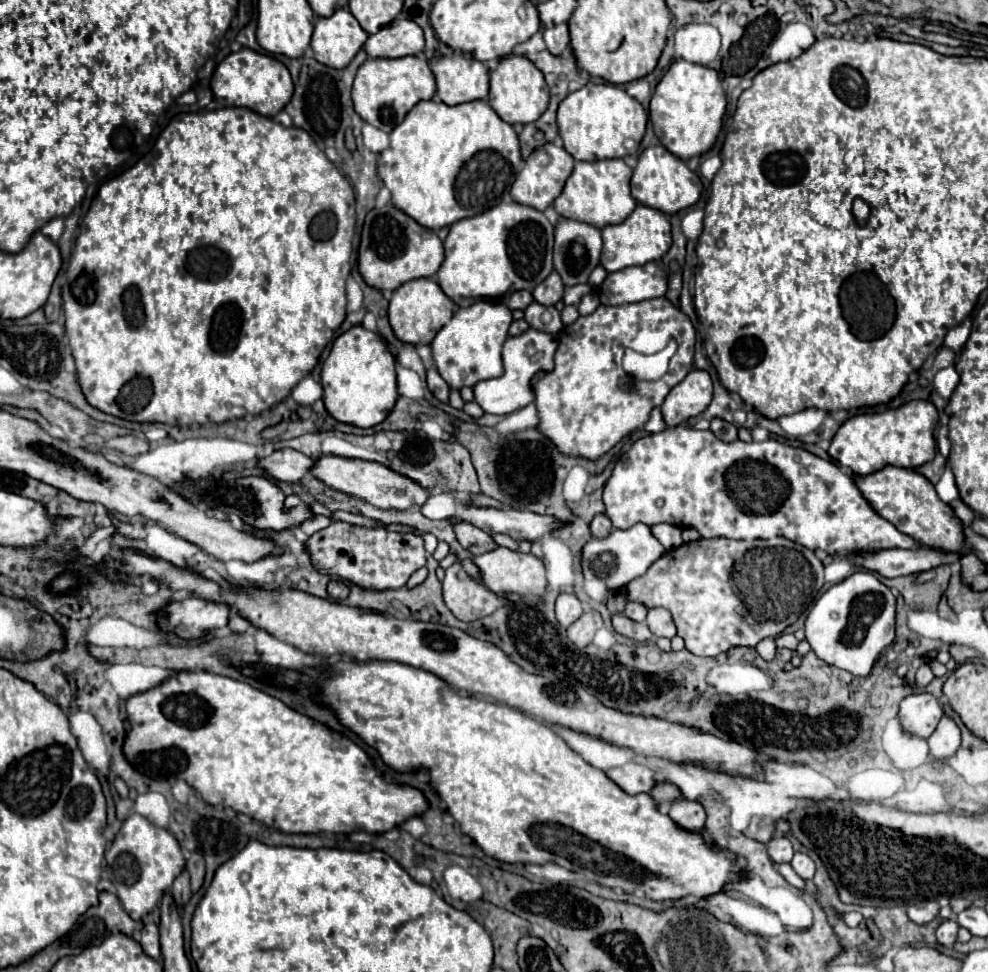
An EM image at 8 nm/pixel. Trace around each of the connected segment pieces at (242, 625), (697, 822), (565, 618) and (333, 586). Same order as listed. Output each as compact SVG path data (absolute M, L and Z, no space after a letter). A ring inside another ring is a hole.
M231 609L229 626L234 632L242 634L250 626L250 623L243 617L240 617L237 611Z
M684 797L676 799L670 803L668 815L684 829L688 831L702 831L704 829L704 821L706 821L706 813L704 807L698 801L688 801Z
M560 593L556 597L556 619L562 627L572 625L584 611L584 605L574 593Z
M330 581L330 583L328 583L328 595L330 595L332 599L342 601L342 599L348 597L348 593L350 593L350 589L348 589L342 581Z

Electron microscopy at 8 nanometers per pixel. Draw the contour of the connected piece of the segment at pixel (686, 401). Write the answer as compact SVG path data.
M692 369L682 383L670 389L660 411L668 427L676 427L700 415L712 401L712 381L702 369Z

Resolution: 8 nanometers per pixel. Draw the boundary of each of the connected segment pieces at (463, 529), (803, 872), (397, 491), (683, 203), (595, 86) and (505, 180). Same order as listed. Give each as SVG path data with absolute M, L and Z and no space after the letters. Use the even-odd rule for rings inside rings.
M466 521L454 523L454 533L456 533L456 539L460 541L460 545L464 549L468 549L472 555L480 555L480 553L496 547L496 543L492 541L492 537L488 533L480 531L478 527L474 527Z
M794 853L794 859L790 861L790 865L794 867L794 871L802 877L802 879L812 879L814 877L814 861L806 855L806 853Z
M322 455L314 459L314 465L310 467L310 473L326 483L328 487L334 487L342 493L350 493L358 499L364 499L380 509L410 509L410 507L422 507L424 499L428 495L426 489L422 489L418 483L410 481L408 477L398 475L396 471L388 469L386 465L364 461L364 459L348 459L338 455Z
M654 145L640 153L630 187L632 187L632 197L638 203L656 207L658 211L664 211L664 213L678 213L698 201L700 191L702 191L702 181L694 171L686 167L682 159L672 155L666 147Z
M586 83L584 87L580 87L578 91L568 93L560 105L558 105L558 129L560 129L560 137L564 141L564 149L576 159L576 161L592 161L592 159L614 159L614 157L624 157L628 153L638 151L638 145L644 137L646 131L646 121L648 115L644 111L644 107L630 97L624 89L620 89L618 85L612 83ZM634 141L634 147L626 147L626 143Z
M436 99L416 103L406 119L394 127L390 133L390 147L382 151L378 159L378 175L390 189L392 203L432 231L452 225L456 219L480 215L496 203L510 201L508 191L522 167L524 161L514 127L502 121L484 99L460 105L446 105Z

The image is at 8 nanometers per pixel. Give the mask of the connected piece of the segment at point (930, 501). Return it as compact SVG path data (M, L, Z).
M886 465L870 475L854 477L862 497L872 505L872 509L890 521L898 531L914 537L920 545L926 547L944 547L944 551L952 551L952 547L970 547L962 535L962 523L952 513L952 509L940 501L934 491L934 485L920 473L912 469L900 469Z

